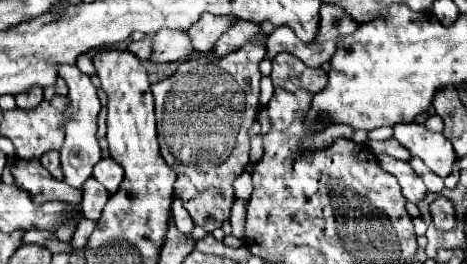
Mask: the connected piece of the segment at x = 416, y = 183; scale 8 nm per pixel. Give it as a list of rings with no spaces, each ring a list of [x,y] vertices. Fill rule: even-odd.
[[[381,155],[379,157],[379,165],[397,177],[401,189],[403,189],[403,195],[407,201],[411,203],[417,203],[419,199],[423,199],[427,195],[427,187],[423,185],[423,181],[415,175],[415,171],[411,171],[409,163],[407,161],[401,161],[401,159],[395,159],[395,157],[389,157],[389,155]]]

